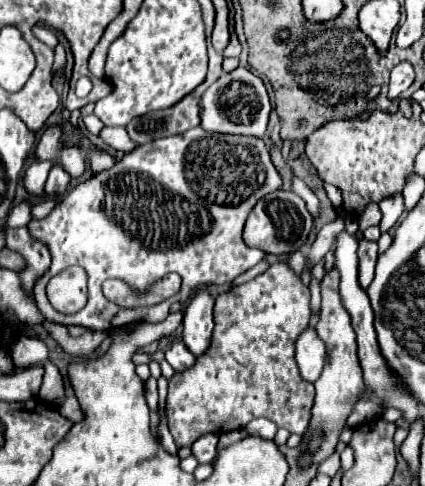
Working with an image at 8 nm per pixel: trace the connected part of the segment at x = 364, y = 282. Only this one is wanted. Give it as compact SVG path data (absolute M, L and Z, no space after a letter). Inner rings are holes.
M361 239L359 241L359 285L363 289L373 281L373 269L377 261L377 243Z

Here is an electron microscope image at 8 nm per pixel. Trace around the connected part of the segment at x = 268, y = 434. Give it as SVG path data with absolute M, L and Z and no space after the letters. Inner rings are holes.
M254 419L245 426L249 435L257 435L264 439L273 440L278 430L277 426L267 419Z

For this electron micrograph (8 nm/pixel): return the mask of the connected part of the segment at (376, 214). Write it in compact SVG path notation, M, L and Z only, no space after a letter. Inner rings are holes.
M369 205L365 213L359 217L359 229L365 231L369 225L377 225L381 221L381 211L377 205Z

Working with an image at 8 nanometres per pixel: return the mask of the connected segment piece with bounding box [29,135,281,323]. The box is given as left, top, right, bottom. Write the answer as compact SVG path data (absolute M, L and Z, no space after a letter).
M177 135L157 139L135 147L125 153L111 169L93 175L77 183L59 207L47 217L29 223L29 231L35 239L41 239L53 257L49 271L45 273L45 285L63 267L81 265L89 275L89 299L101 299L101 285L105 279L119 277L131 287L145 291L151 283L167 273L179 273L183 283L181 291L153 307L155 323L169 315L171 303L185 303L203 285L231 283L235 277L255 267L265 253L245 247L241 231L251 207L267 193L281 187L281 177L275 171L269 151L261 139L241 135Z

